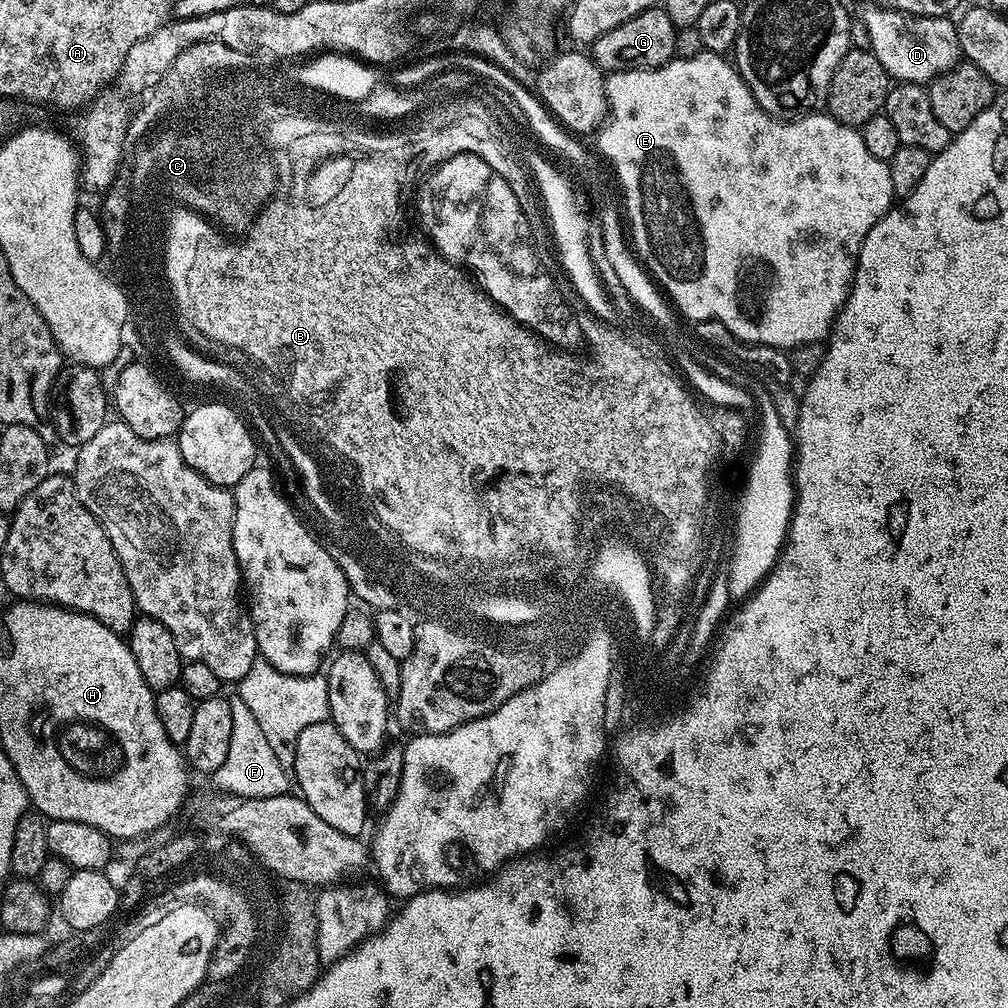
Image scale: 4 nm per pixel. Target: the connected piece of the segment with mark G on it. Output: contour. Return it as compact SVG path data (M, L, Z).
M663 7L648 8L639 12L634 18L606 30L590 45L592 60L605 74L629 72L635 68L660 68L676 56L676 34L678 29L672 25Z

